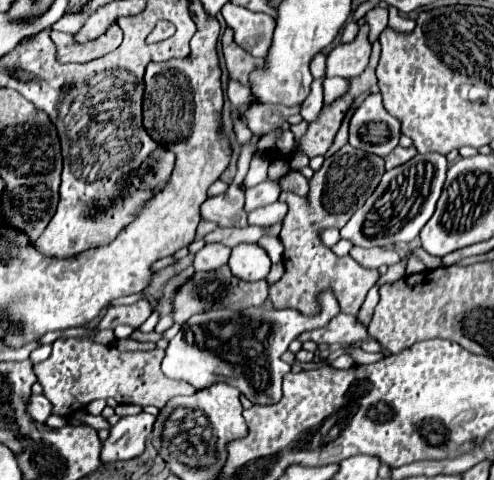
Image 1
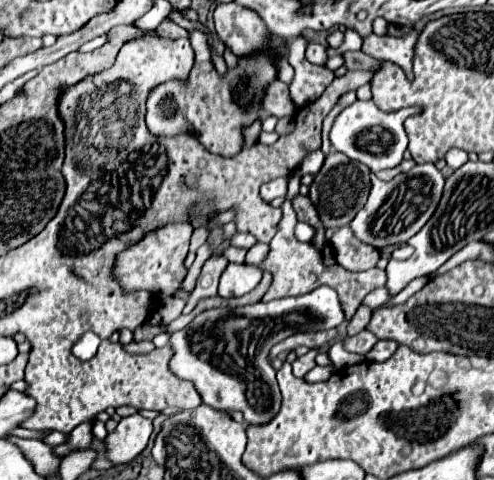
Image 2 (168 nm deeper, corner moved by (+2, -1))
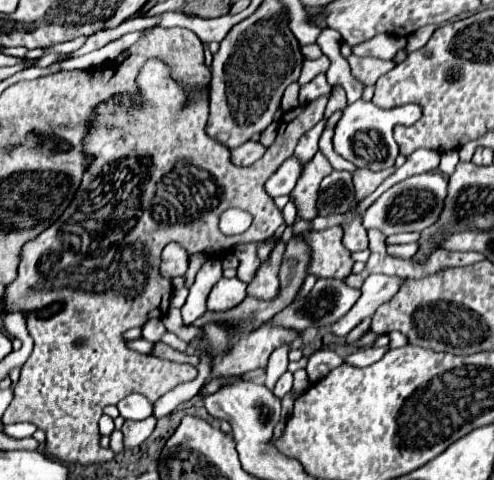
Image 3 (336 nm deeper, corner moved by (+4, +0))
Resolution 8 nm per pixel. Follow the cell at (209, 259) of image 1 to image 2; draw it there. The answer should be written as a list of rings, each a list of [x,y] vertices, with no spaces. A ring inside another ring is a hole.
[[[210,257],[210,259],[204,263],[204,267],[202,267],[202,271],[200,271],[200,277],[198,277],[198,283],[196,283],[194,291],[190,293],[190,297],[188,297],[188,301],[186,301],[186,307],[184,307],[182,312],[183,314],[189,314],[190,311],[196,307],[196,303],[198,303],[200,299],[216,297],[218,279],[220,279],[222,271],[226,269],[226,265],[228,265],[228,261],[226,261],[224,257]]]

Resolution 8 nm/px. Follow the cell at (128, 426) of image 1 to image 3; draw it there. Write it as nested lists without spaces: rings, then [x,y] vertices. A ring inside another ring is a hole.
[[[150,416],[146,420],[126,420],[122,426],[122,434],[124,434],[124,450],[132,450],[138,448],[154,430],[156,426],[156,418]]]

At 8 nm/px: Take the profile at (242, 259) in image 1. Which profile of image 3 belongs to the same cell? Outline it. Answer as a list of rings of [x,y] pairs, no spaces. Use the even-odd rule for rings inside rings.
[[[220,278],[220,282],[216,282],[216,286],[212,288],[210,296],[208,296],[208,310],[230,310],[232,306],[238,306],[244,298],[246,298],[246,282],[242,282],[240,278]]]

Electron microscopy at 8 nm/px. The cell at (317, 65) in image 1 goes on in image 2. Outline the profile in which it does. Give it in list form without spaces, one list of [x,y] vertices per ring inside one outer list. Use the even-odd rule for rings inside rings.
[[[310,43],[308,49],[306,49],[306,59],[314,65],[324,65],[328,61],[328,55],[326,55],[326,47],[324,45],[318,45],[318,43]]]

